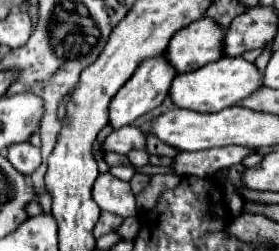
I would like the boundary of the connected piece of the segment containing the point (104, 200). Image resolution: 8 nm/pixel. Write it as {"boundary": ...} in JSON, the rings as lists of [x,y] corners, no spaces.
{"boundary":[[[101,173],[93,185],[93,199],[103,211],[117,213],[121,217],[135,215],[135,197],[127,181],[113,177],[111,173]]]}

